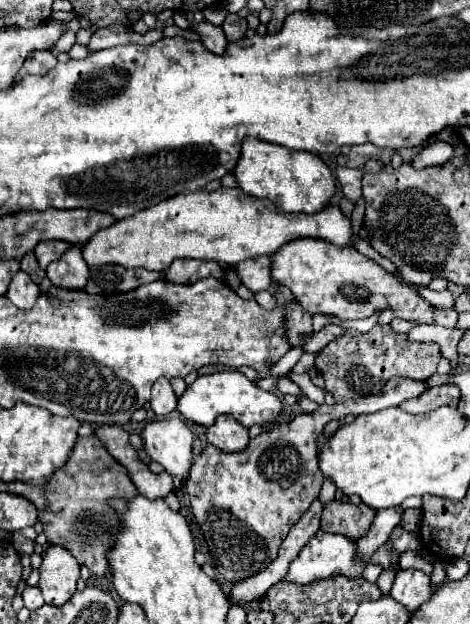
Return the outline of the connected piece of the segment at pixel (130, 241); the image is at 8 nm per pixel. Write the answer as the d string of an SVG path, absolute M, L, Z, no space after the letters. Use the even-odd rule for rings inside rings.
M218 188L214 192L196 190L172 196L148 210L140 210L128 218L116 220L112 226L98 230L84 246L82 256L90 268L102 264L118 264L128 270L146 268L164 272L176 258L196 258L196 260L214 260L218 264L234 266L236 262L256 258L262 254L274 254L280 246L294 238L322 238L336 246L354 246L352 244L352 228L350 218L346 218L338 206L326 206L316 214L288 214L280 212L280 208L272 206L266 198L254 198L242 192L240 188Z

